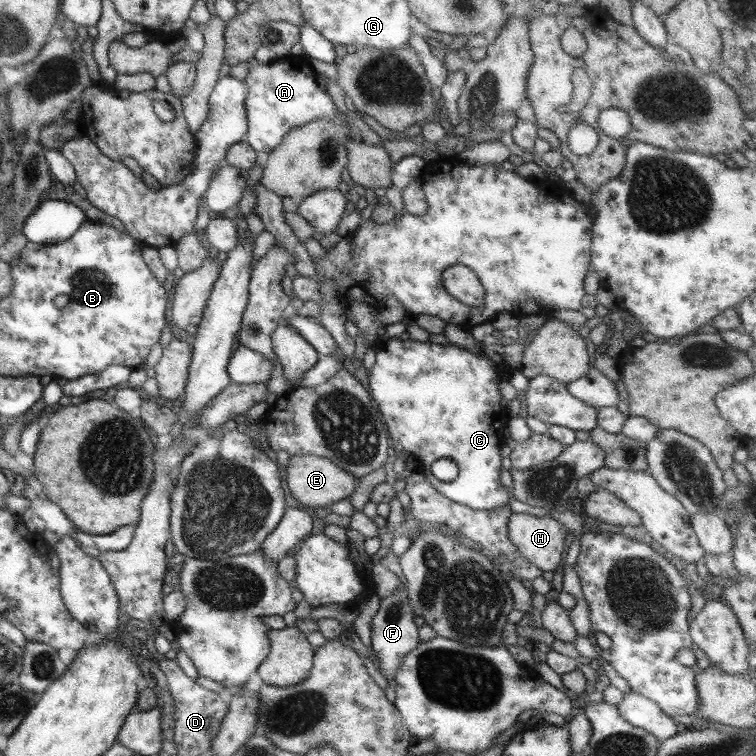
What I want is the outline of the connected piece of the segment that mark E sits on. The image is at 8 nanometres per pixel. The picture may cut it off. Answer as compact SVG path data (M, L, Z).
M314 454L290 456L286 468L286 485L290 494L302 507L322 508L329 507L339 500L349 499L350 494L355 491L356 477L350 475L348 471L340 469L332 461L321 458Z

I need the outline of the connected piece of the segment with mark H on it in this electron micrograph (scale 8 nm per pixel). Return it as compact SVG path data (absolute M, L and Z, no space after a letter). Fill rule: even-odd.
M512 513L508 538L522 556L543 572L556 570L564 563L566 534L570 531L550 515L537 517Z

